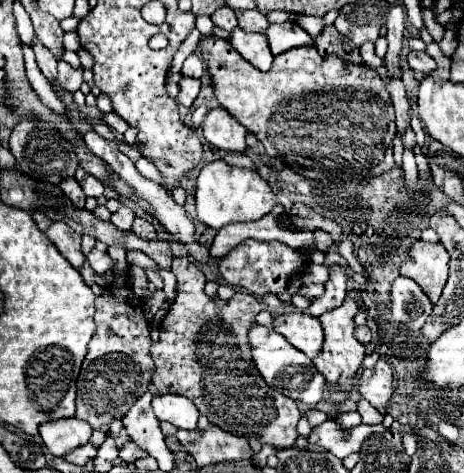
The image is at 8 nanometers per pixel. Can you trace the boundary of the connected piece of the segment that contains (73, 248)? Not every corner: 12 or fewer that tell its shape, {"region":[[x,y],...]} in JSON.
{"region":[[53,223],[45,233],[75,269],[87,257],[81,235],[67,223]]}

